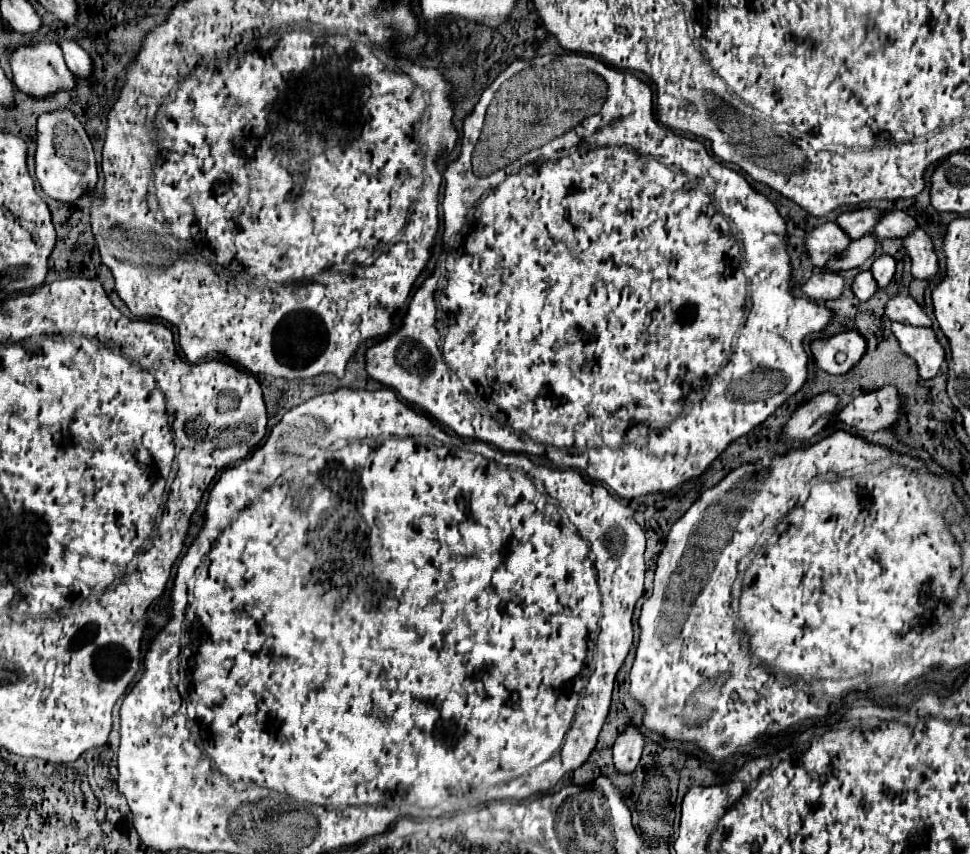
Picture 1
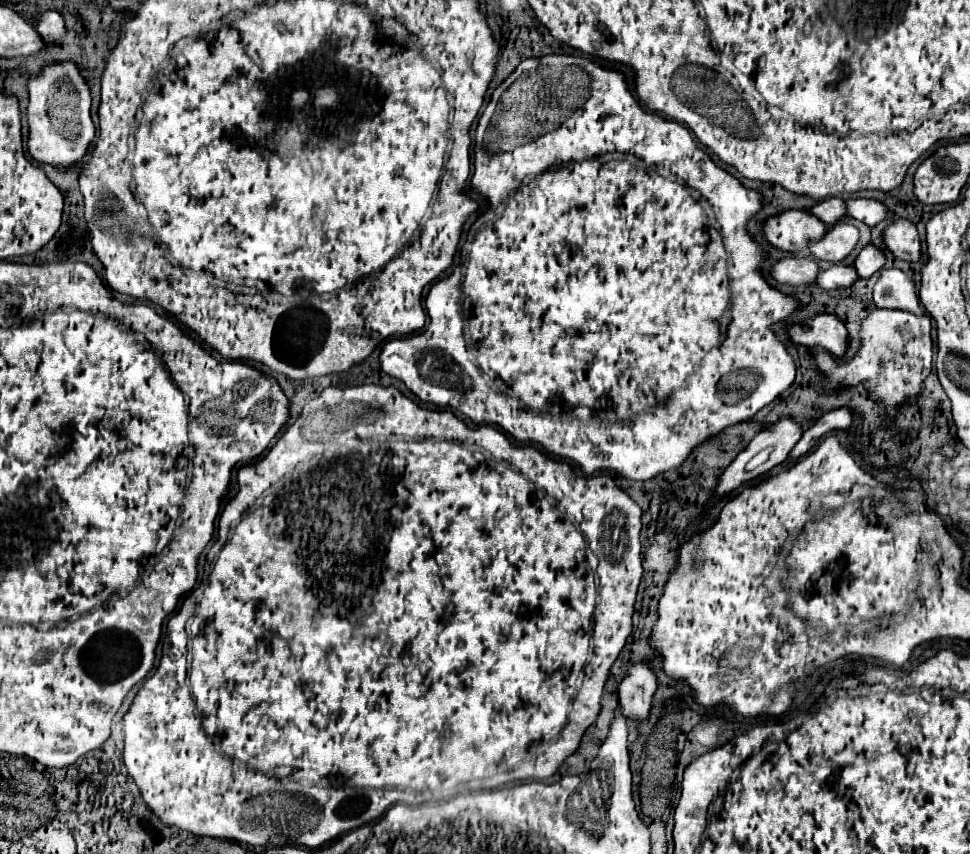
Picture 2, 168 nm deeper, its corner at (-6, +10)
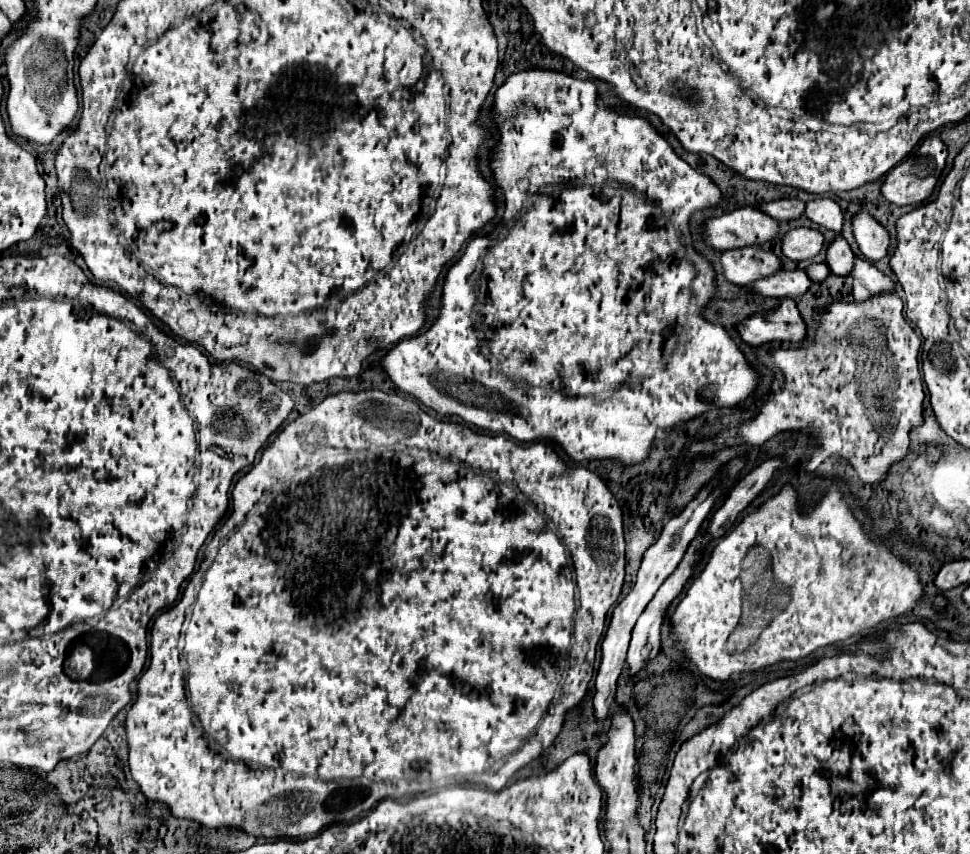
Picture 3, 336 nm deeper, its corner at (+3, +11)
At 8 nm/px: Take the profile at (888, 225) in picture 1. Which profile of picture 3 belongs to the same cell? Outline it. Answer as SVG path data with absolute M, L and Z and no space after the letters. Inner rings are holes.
M814 199L806 203L806 217L824 229L840 233L844 227L844 209L834 199Z

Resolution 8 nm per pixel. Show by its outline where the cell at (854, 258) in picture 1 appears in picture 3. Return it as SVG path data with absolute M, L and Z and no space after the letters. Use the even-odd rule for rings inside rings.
M796 227L782 237L782 253L794 261L814 259L824 249L824 245L824 235L812 227Z

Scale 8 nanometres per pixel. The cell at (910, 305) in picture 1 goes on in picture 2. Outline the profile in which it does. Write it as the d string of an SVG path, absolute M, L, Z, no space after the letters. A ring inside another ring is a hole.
M883 268L879 272L879 278L873 286L873 302L877 308L907 310L915 316L923 314L913 278L899 268Z

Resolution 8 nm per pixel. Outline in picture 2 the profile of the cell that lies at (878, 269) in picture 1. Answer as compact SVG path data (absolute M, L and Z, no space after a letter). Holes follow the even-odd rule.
M873 244L865 246L857 256L855 256L855 272L859 278L871 278L875 272L881 270L881 266L885 264L885 254L883 250L875 248Z

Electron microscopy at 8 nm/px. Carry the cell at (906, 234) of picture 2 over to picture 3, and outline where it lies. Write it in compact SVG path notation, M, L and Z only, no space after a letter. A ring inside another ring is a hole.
M860 211L854 217L854 237L862 255L866 255L870 261L878 261L888 255L892 237L888 229L878 223L868 211Z

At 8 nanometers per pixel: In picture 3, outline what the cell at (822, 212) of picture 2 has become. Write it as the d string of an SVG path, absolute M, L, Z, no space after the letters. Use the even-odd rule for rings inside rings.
M780 199L780 201L762 203L760 209L770 217L774 217L776 221L794 221L802 217L802 209L806 209L806 203L800 199Z

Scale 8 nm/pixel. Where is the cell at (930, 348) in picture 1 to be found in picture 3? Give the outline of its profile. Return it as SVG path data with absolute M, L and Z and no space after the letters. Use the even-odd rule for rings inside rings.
M882 293L882 295L876 295L876 297L872 297L872 299L864 301L864 303L840 303L840 301L838 301L838 303L832 303L832 305L830 305L830 309L828 309L824 315L818 315L816 341L814 341L814 345L812 345L812 347L802 347L802 349L784 349L782 347L778 347L771 351L775 367L783 373L785 378L785 387L782 392L764 400L758 407L755 417L749 422L735 428L724 430L713 437L707 438L706 440L693 443L692 447L690 447L690 451L688 451L688 457L696 455L698 451L710 451L710 449L706 449L706 447L710 447L710 445L714 447L712 451L720 449L722 445L734 445L734 443L742 443L742 441L752 443L752 445L760 445L760 443L764 443L766 439L770 439L776 431L804 431L816 439L816 447L809 458L802 463L801 471L804 471L807 474L813 473L817 471L818 467L830 456L839 455L841 457L848 457L848 459L852 461L852 465L856 467L856 471L858 471L858 475L860 475L860 481L864 481L866 485L872 485L872 483L880 481L880 479L888 473L888 467L890 467L892 463L900 461L900 459L906 455L906 451L908 451L908 443L910 443L910 439L908 439L910 429L914 429L914 427L918 427L918 425L922 423L922 401L924 401L924 391L922 391L922 379L920 379L920 371L918 371L918 349L920 349L920 337L916 335L916 331L914 331L914 329L910 327L910 323L906 321L906 317L904 317L904 311L902 311L902 309L904 309L904 303L902 303L902 299L900 299L898 295L894 295L894 293ZM780 353L784 353L784 357L786 357L786 353L788 353L788 357L790 357L788 373L784 373L784 371L778 367L778 357L780 357Z

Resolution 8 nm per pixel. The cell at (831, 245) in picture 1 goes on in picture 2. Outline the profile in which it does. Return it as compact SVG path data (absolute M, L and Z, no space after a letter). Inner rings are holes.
M785 210L765 220L763 234L771 246L799 254L807 248L807 242L817 242L825 234L825 224L803 210Z

